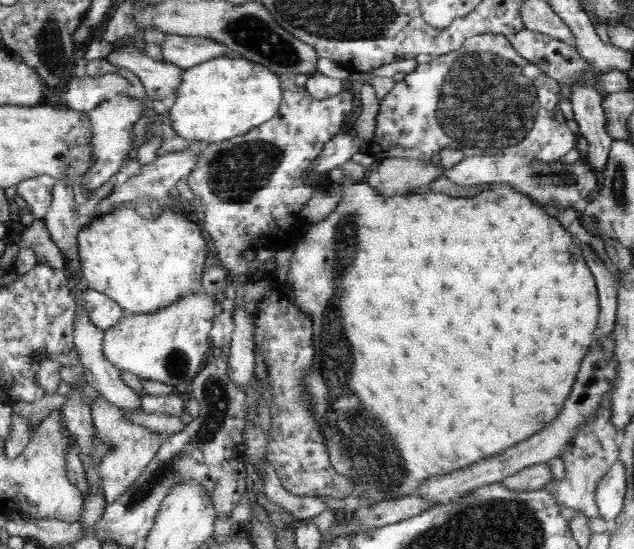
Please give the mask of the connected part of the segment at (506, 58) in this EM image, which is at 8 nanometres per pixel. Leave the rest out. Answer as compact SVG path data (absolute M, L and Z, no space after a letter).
M474 35L464 41L462 49L448 55L432 57L430 63L418 65L414 73L396 83L394 89L380 101L378 125L374 141L368 143L368 155L374 159L418 157L430 161L442 149L460 149L464 157L472 155L506 155L522 153L544 163L558 161L570 149L576 149L578 137L568 129L568 121L558 107L562 93L560 81L550 79L536 63L524 59L506 35Z

